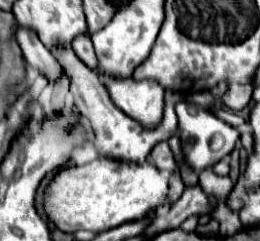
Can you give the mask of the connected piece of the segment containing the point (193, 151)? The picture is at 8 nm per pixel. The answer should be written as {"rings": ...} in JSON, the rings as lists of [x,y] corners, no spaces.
{"rings":[[[177,102],[175,112],[179,116],[179,138],[181,138],[181,148],[183,148],[183,162],[193,168],[195,172],[201,172],[205,168],[211,168],[217,164],[221,158],[233,152],[235,144],[239,142],[239,130],[223,122],[211,112],[205,112],[201,106],[193,102]]]}

